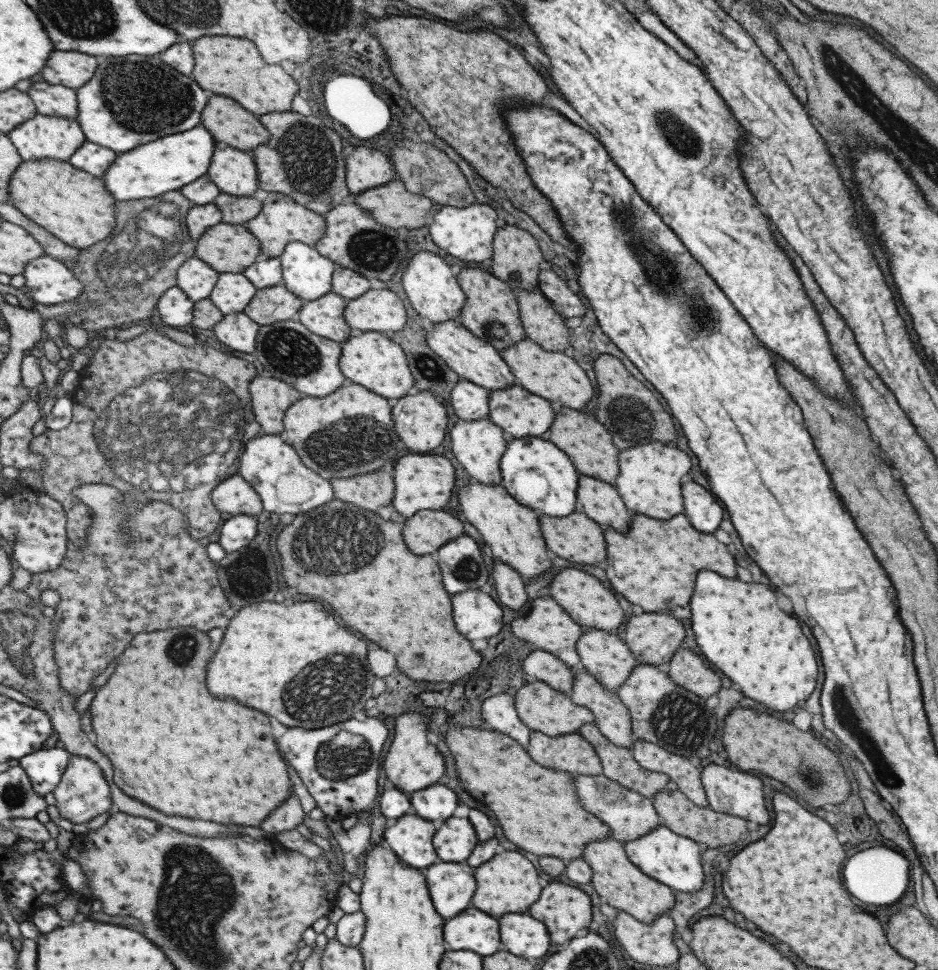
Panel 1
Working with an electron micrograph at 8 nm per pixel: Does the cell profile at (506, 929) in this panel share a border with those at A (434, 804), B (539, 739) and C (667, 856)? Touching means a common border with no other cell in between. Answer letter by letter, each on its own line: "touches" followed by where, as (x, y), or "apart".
A: apart
B: apart
C: apart

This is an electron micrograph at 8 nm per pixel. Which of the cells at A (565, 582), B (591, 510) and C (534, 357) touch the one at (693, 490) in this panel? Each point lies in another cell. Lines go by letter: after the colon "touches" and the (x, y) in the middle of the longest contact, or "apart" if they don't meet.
A: apart
B: apart
C: apart

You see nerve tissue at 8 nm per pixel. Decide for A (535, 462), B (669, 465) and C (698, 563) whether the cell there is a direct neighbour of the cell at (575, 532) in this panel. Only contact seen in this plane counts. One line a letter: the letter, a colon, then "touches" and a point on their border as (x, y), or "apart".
A: touches (556, 516)
B: apart
C: touches (604, 543)

